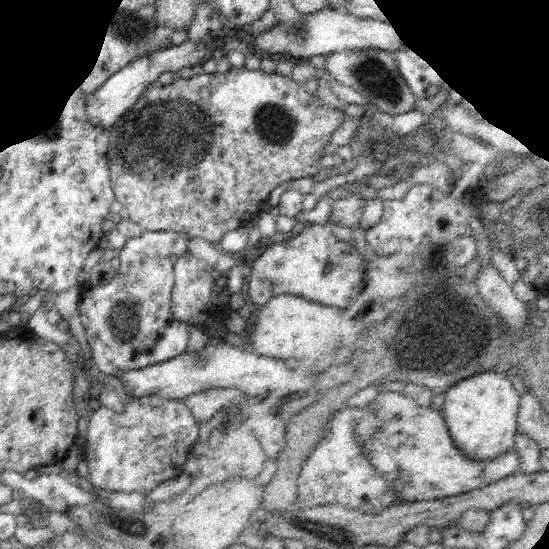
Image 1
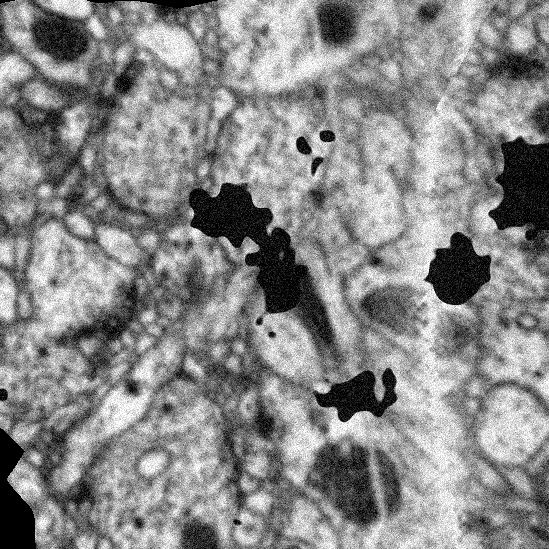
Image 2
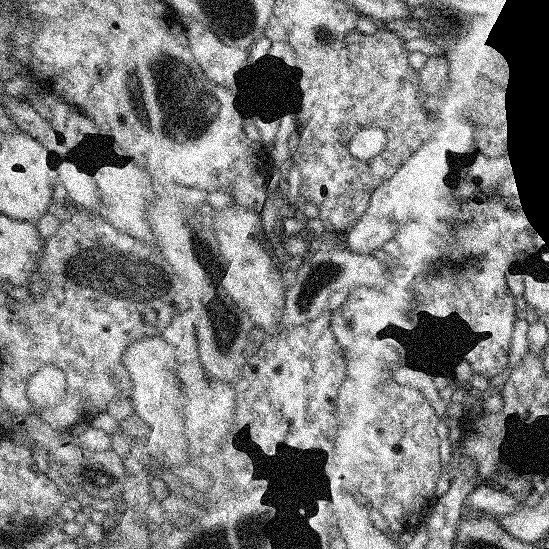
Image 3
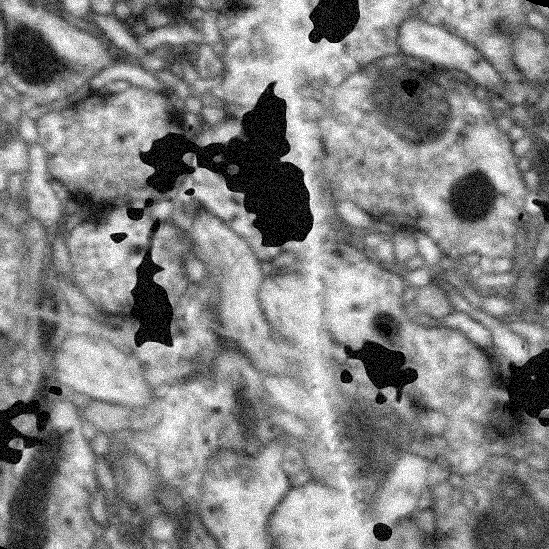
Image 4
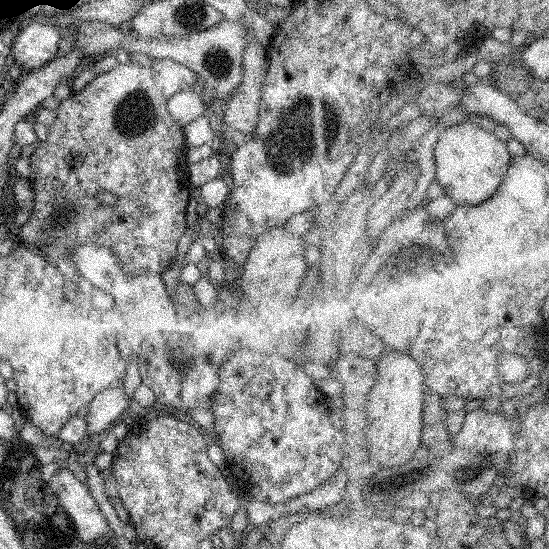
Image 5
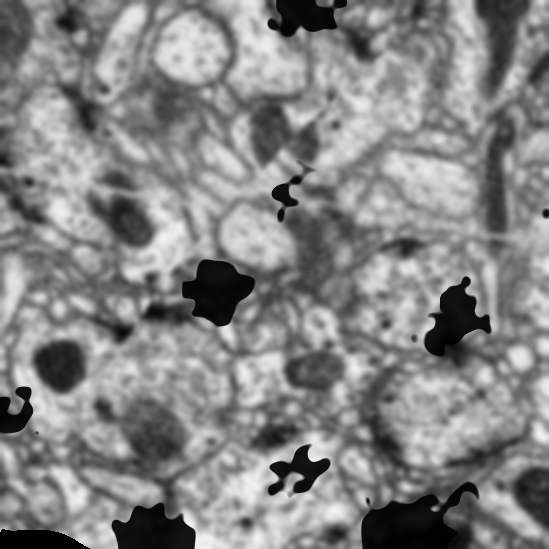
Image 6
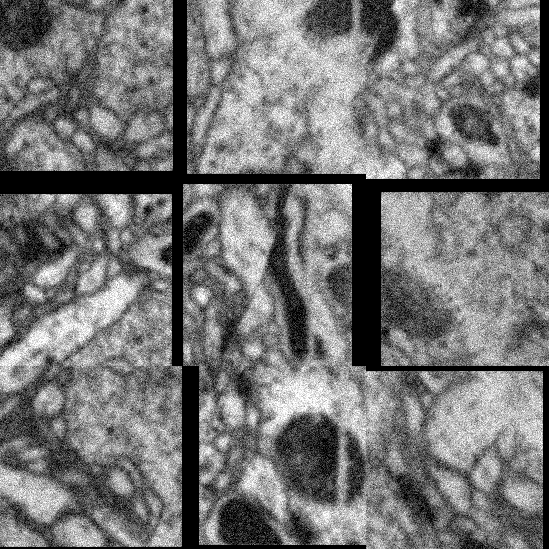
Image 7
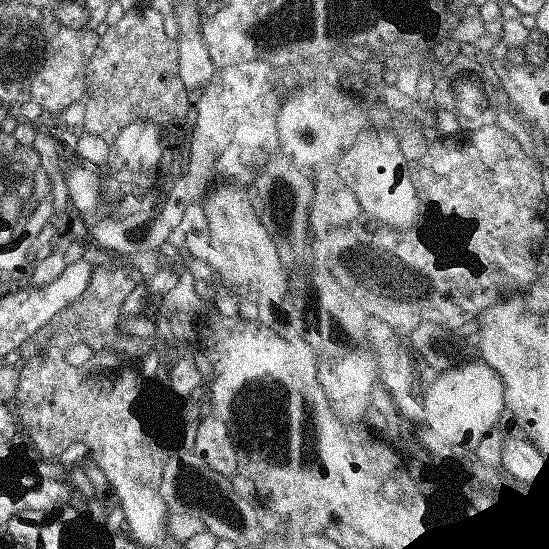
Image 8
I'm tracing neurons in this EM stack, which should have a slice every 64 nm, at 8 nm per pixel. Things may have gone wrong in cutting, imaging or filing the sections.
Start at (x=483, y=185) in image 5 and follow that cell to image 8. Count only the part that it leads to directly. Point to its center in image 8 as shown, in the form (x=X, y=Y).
(x=462, y=403)

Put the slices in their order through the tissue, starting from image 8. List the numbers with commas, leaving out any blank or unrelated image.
8, 7, 3, 2, 5, 6, 4, 1

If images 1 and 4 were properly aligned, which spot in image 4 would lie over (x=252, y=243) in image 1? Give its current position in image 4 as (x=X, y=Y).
(x=354, y=229)

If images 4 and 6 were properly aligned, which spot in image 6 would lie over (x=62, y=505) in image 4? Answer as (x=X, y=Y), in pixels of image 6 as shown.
(x=467, y=49)

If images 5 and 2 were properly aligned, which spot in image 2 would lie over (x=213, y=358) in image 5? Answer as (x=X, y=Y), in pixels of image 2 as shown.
(x=226, y=255)

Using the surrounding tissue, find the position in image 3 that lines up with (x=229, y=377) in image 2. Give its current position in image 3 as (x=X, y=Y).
(x=292, y=230)

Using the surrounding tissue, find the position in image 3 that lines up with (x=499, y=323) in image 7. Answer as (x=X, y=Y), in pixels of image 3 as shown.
(x=39, y=291)

